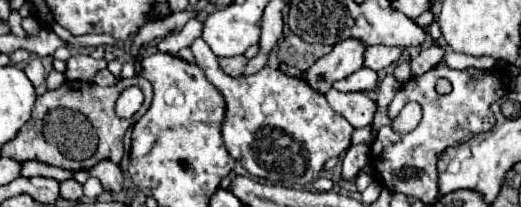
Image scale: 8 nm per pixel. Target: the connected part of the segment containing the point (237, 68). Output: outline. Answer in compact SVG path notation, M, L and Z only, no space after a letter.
M232 56L232 58L220 58L220 68L228 76L240 76L244 72L244 66L248 64L246 56Z

